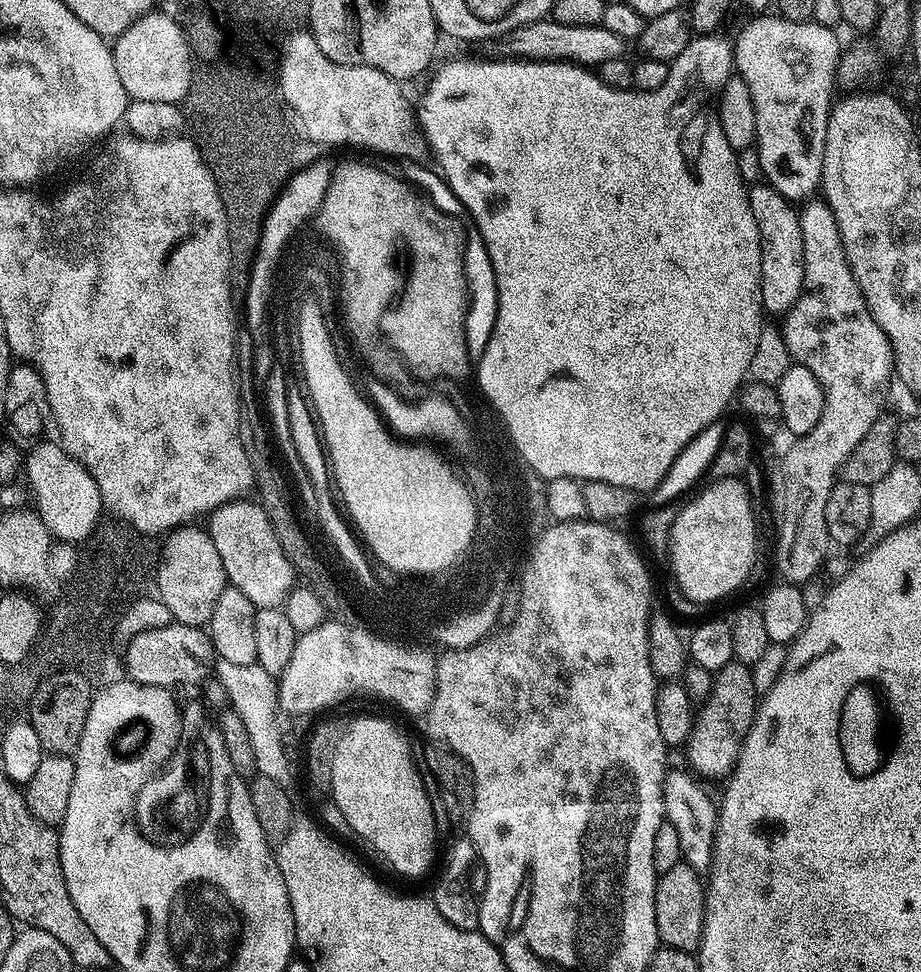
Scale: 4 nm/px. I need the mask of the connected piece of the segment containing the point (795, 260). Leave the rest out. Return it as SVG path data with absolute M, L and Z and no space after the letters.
M757 182L748 190L750 210L754 210L754 222L758 222L760 235L760 285L765 313L786 314L804 293L804 247L802 226L797 205L786 199L767 182Z

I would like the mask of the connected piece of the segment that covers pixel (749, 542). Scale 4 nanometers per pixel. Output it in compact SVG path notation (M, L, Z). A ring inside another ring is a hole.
M740 478L712 480L672 517L666 556L672 559L672 576L681 594L696 604L712 604L730 595L735 588L743 586L756 564L756 516L752 513L752 496L744 482Z

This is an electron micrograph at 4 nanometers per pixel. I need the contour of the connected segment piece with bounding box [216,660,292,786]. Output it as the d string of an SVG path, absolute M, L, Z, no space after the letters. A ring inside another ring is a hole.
M220 660L216 672L218 683L226 690L231 711L242 718L250 733L250 742L254 749L254 758L258 758L258 773L266 778L274 778L274 782L291 785L292 768L288 765L288 752L284 749L284 732L280 729L280 693L277 677L271 676L258 663L250 666L234 666L234 662Z

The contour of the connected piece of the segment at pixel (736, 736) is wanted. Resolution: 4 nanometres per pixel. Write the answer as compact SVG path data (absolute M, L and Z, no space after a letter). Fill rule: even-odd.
M733 662L726 665L721 672L715 673L708 699L699 705L692 721L692 733L688 735L686 745L687 767L700 778L727 777L735 768L746 734L756 721L757 707L758 695L749 665Z

